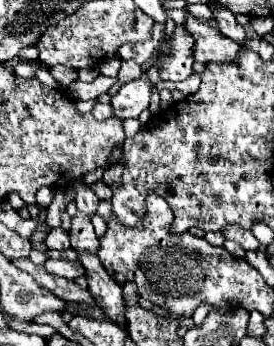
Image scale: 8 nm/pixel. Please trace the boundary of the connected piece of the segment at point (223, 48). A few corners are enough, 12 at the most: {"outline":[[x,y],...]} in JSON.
{"outline":[[187,18],[197,62],[237,62],[243,44]]}

